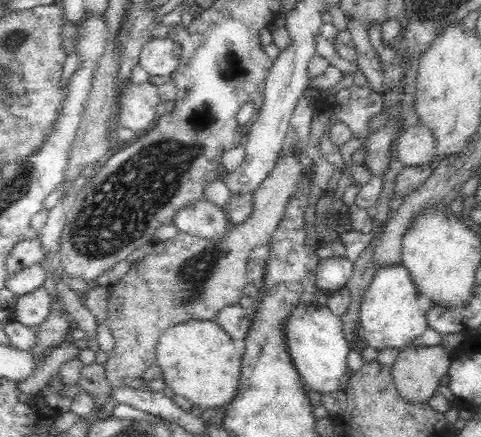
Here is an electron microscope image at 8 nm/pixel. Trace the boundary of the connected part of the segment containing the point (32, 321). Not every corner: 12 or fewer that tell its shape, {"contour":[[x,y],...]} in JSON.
{"contour":[[44,284],[20,296],[16,320],[40,326],[51,313]]}

